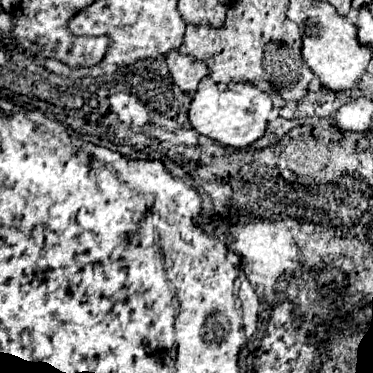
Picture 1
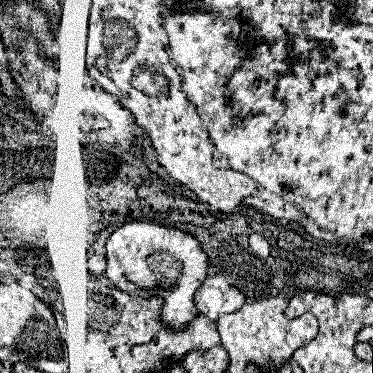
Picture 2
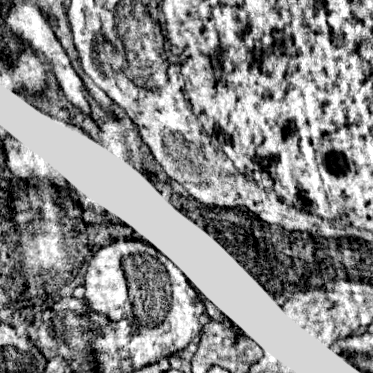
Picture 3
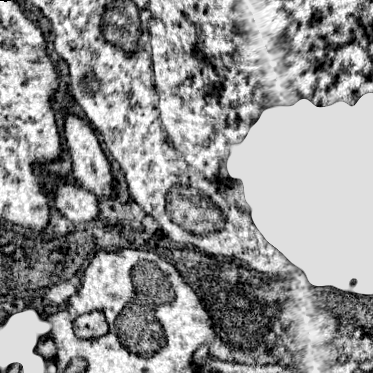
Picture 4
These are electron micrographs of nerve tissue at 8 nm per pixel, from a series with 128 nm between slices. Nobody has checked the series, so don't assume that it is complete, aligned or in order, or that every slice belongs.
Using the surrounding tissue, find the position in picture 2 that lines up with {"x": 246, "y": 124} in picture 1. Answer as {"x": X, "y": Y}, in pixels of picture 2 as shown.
{"x": 133, "y": 246}

